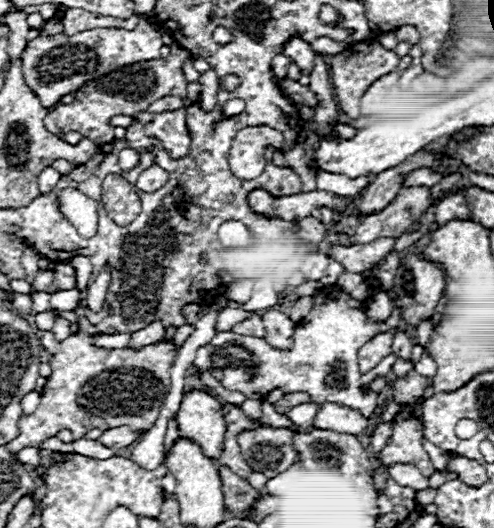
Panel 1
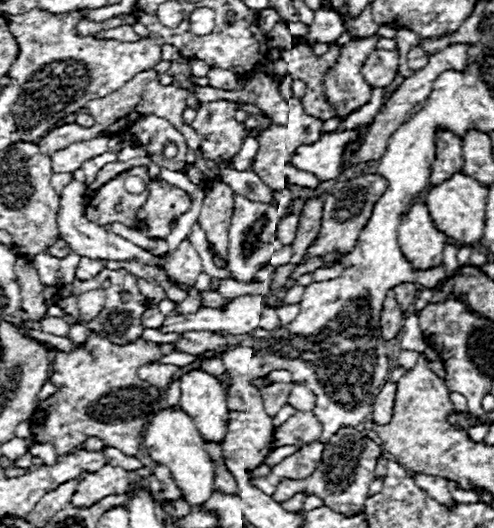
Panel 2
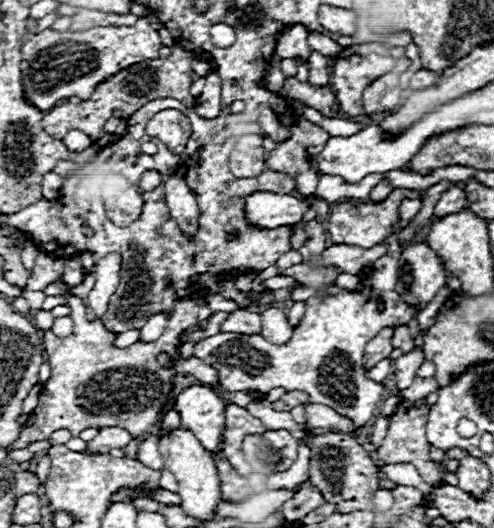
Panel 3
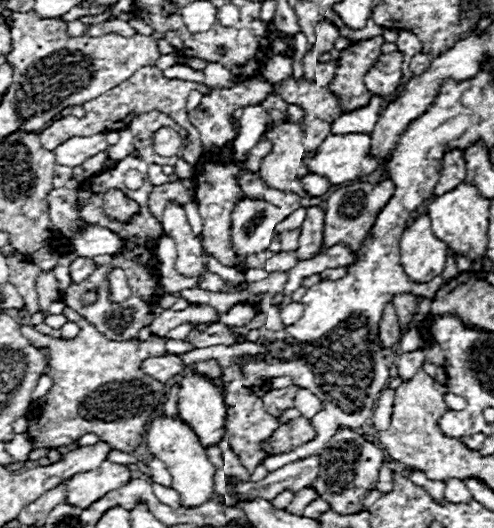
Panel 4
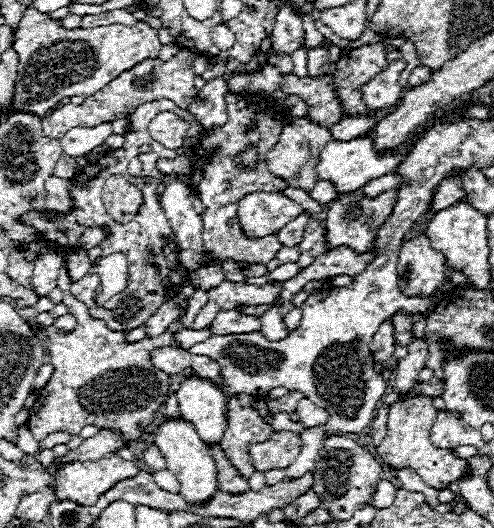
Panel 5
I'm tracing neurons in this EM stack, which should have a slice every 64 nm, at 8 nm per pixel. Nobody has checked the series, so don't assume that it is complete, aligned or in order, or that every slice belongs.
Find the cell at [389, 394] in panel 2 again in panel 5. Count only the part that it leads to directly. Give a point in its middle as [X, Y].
[379, 426]

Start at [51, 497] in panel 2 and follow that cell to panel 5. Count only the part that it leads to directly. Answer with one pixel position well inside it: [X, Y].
[34, 507]

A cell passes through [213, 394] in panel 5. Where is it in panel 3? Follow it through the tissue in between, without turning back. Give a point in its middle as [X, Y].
[200, 410]

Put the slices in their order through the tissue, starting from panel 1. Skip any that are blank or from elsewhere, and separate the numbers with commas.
1, 3, 5, 4, 2

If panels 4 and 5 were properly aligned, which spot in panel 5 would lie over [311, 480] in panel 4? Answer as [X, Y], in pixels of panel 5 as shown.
[309, 490]

